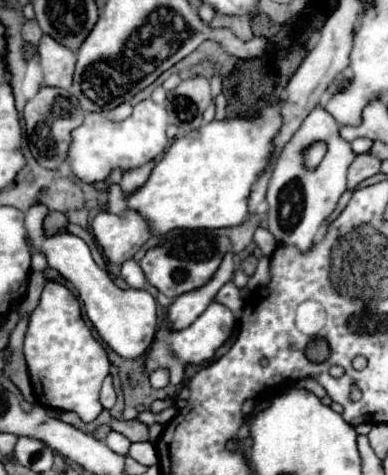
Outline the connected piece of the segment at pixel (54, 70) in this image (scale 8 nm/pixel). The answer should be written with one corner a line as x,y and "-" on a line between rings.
43,35
39,41
39,59
45,75
45,85
69,89
75,69
75,53
59,45
53,37

